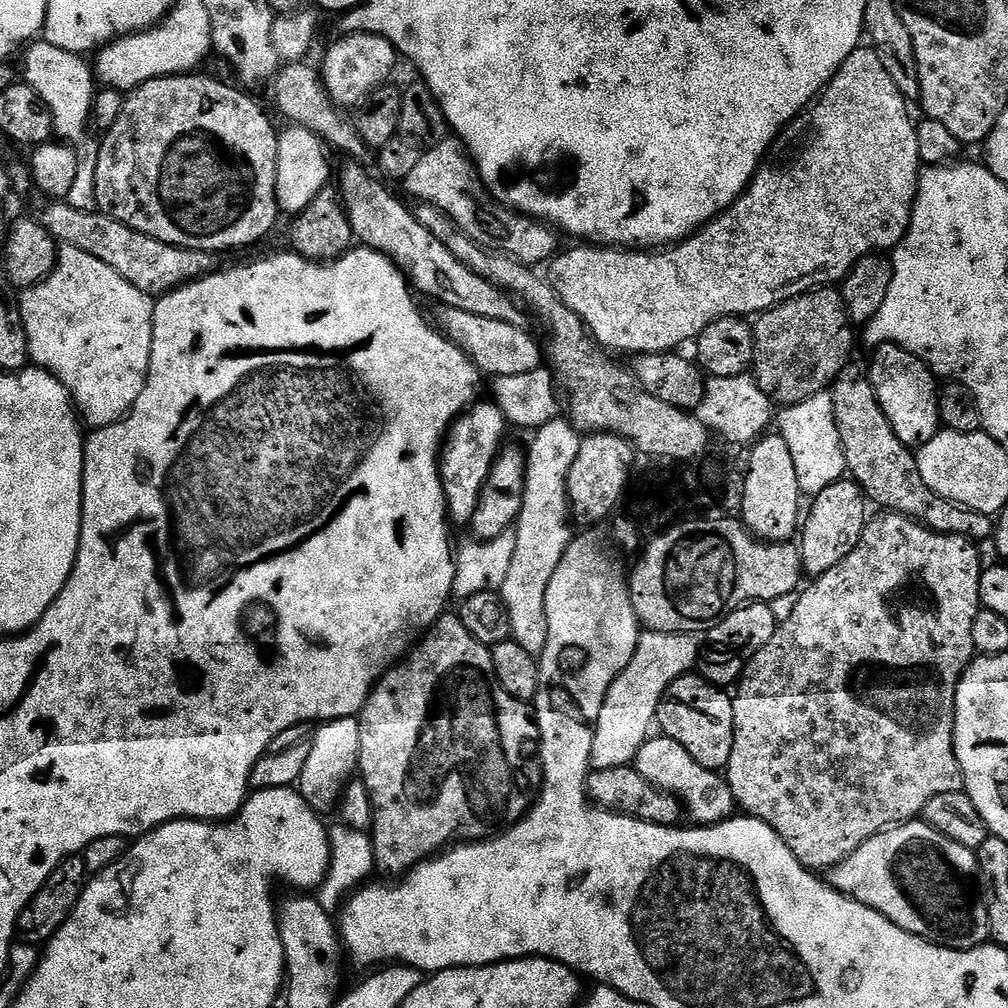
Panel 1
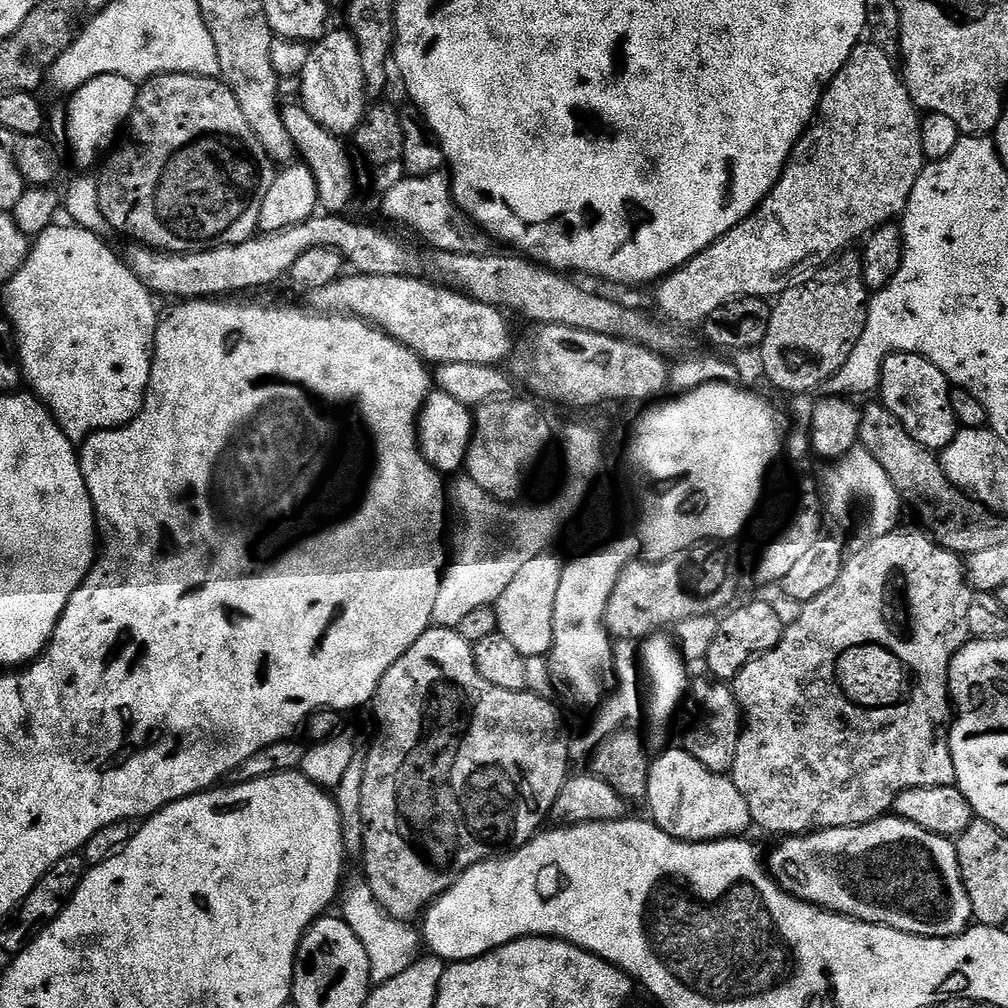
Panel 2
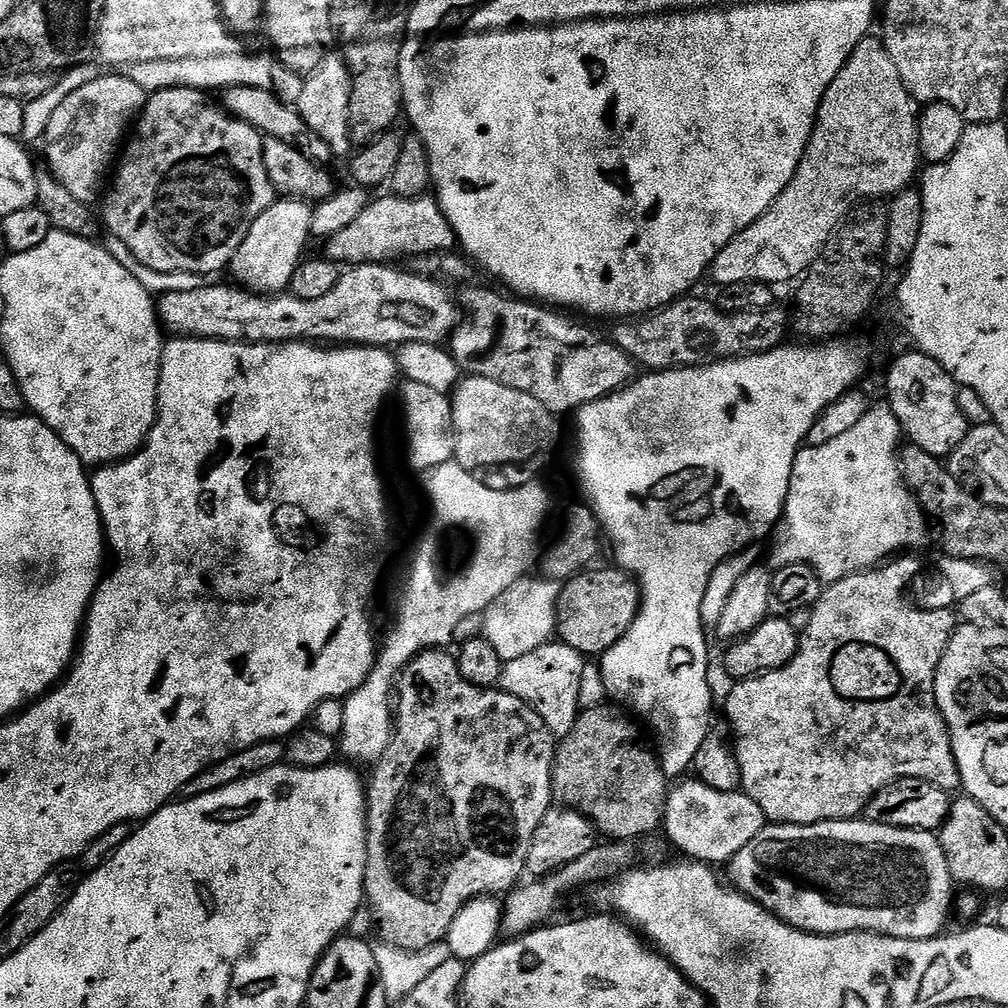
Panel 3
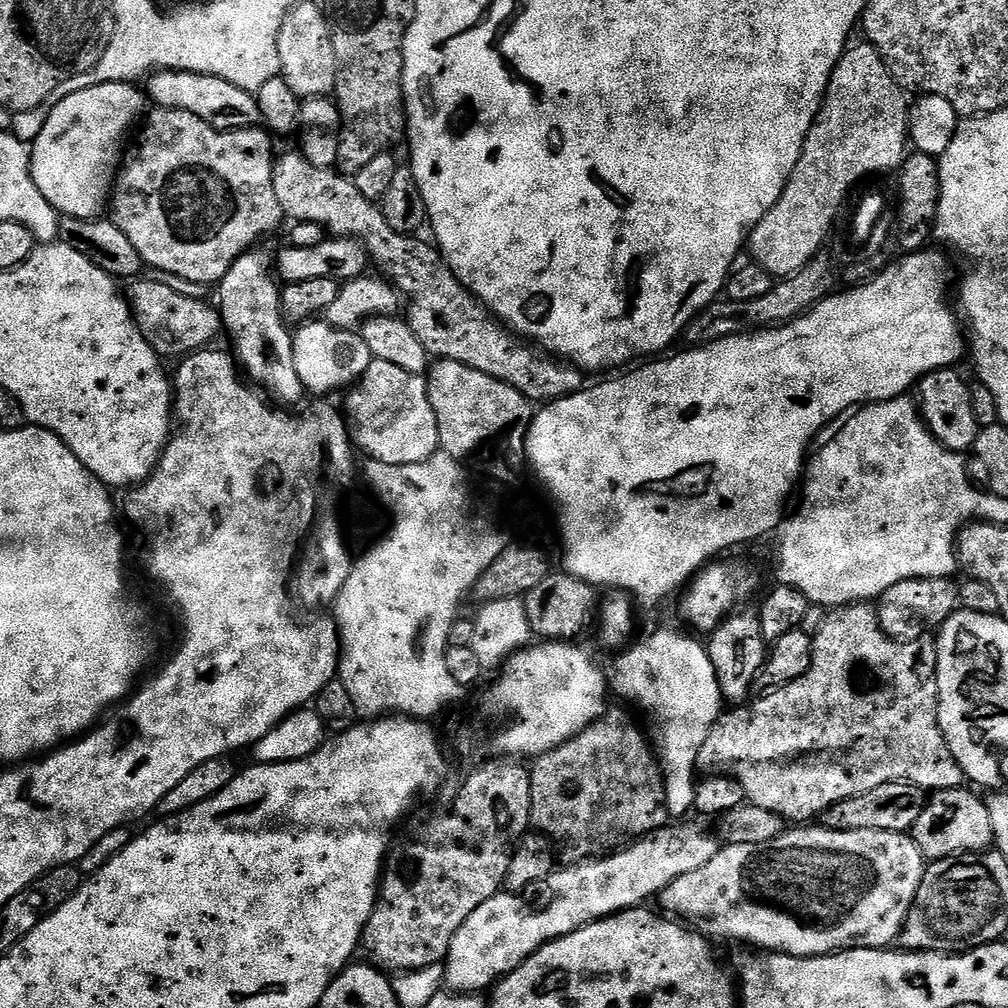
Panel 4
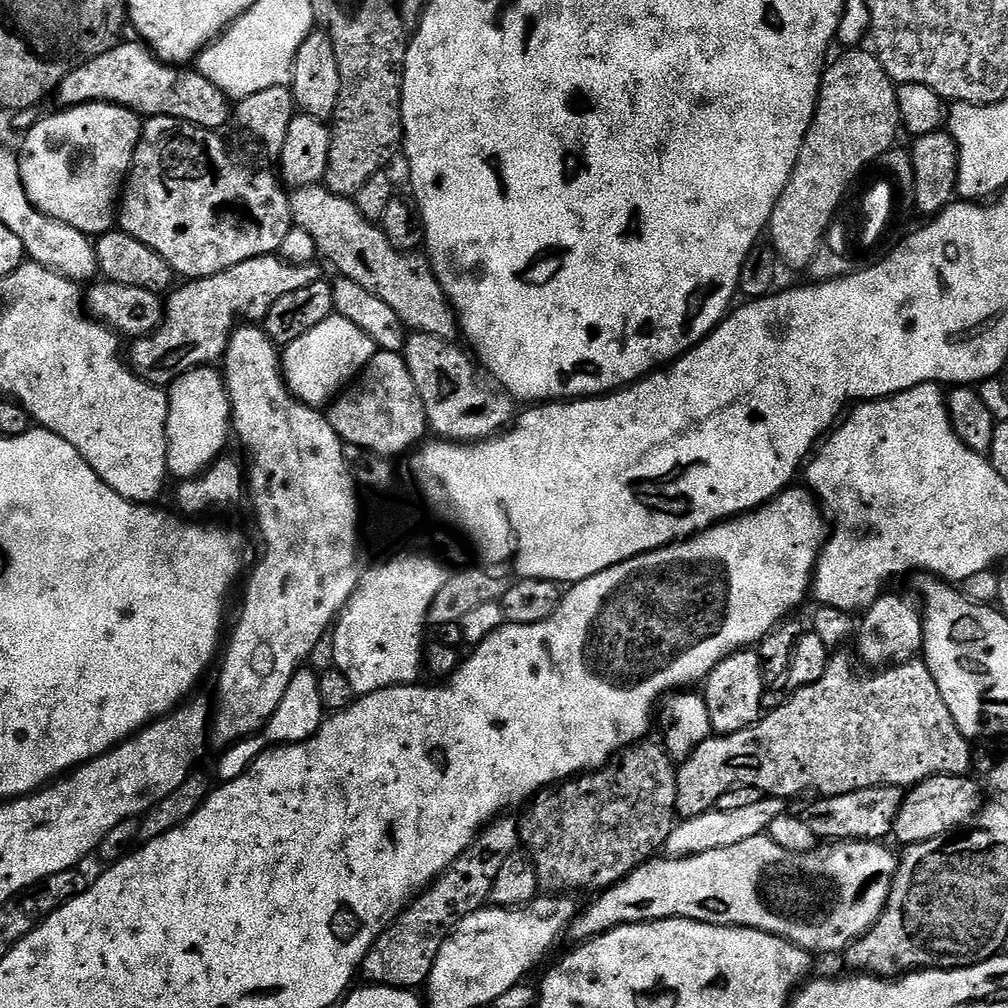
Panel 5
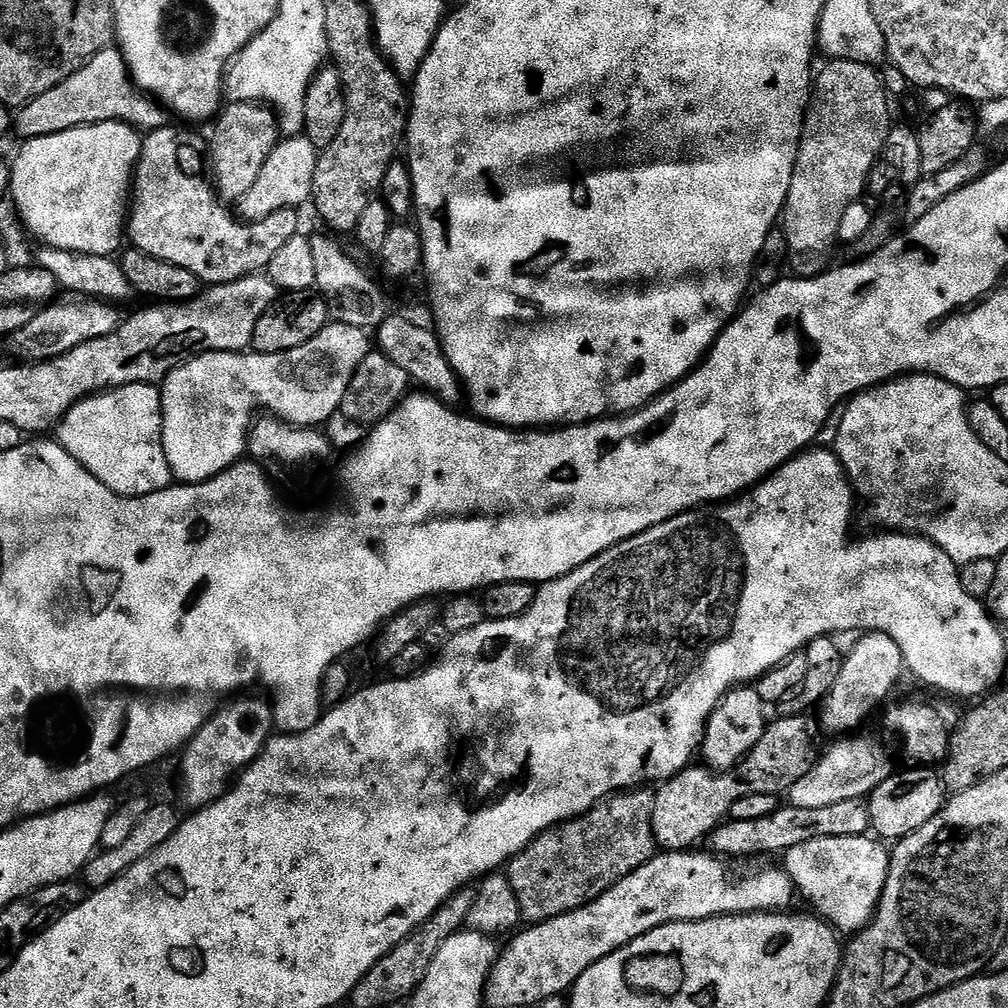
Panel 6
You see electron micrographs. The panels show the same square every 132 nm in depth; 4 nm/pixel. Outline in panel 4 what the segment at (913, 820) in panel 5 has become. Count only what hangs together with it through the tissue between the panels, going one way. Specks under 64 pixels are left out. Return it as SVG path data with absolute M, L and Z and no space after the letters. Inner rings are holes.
M967 787L932 792L927 797L918 822L914 822L911 837L924 855L925 861L945 860L965 852L983 852L993 847L990 810L983 799L979 800Z

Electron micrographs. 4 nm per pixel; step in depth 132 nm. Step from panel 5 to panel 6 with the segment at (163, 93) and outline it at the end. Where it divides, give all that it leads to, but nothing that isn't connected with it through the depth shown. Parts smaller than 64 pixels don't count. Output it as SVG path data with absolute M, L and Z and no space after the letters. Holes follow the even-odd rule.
M109 46L102 49L94 58L90 58L70 78L58 82L54 90L46 90L46 94L38 94L29 104L22 104L14 112L14 132L20 135L21 141L42 138L46 134L58 134L71 128L81 128L84 124L101 124L102 122L118 121L119 124L125 124L136 129L141 134L147 134L154 130L162 130L169 127L170 113L159 100L151 97L146 92L140 91L128 73L128 67L124 61L123 54L119 47Z

